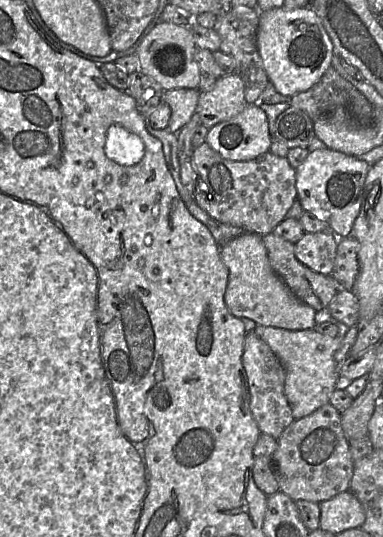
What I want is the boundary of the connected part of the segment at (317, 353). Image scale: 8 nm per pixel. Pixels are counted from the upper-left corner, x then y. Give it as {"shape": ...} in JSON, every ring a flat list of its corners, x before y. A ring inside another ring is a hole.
{"shape":[[257,325,254,333,271,348,285,368,285,395,294,420,306,417,329,403,339,381,334,353,343,338,323,335,314,329,288,330,263,325]]}

